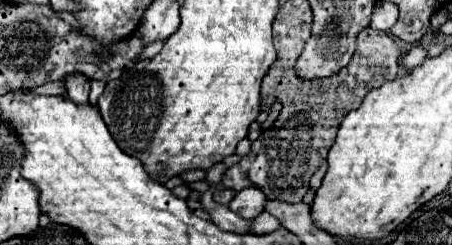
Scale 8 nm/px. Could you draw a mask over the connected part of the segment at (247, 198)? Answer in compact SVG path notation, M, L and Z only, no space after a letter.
M247 187L235 195L229 209L245 219L255 219L259 213L265 211L265 195L257 187Z

